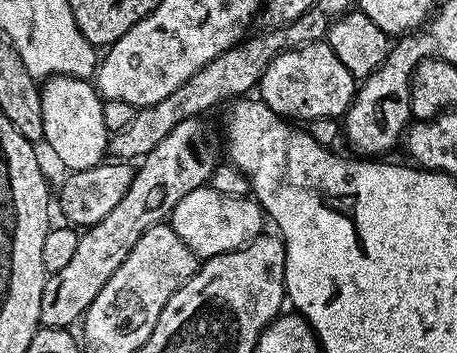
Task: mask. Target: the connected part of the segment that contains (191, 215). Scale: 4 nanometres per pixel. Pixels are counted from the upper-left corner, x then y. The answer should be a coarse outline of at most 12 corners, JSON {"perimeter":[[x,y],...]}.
{"perimeter":[[188,191],[168,218],[200,259],[263,232],[250,197]]}

